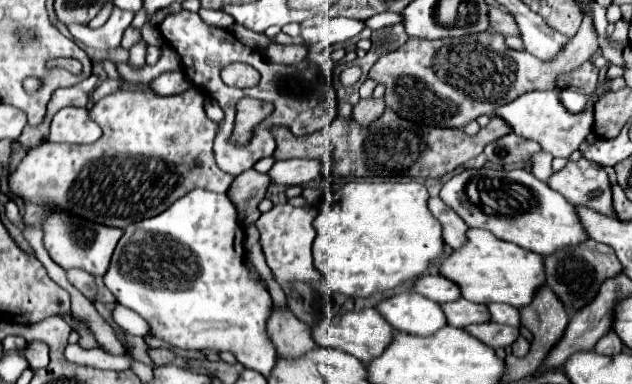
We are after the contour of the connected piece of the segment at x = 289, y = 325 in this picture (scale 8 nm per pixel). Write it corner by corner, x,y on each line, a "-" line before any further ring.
274,305
266,325
266,333
270,335
278,357
294,359
316,347
314,339
310,337
310,327
300,321
290,309
278,309

